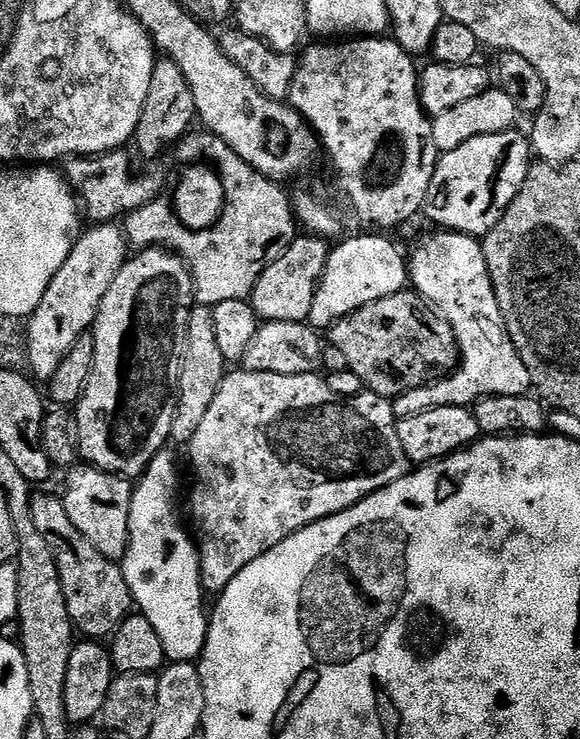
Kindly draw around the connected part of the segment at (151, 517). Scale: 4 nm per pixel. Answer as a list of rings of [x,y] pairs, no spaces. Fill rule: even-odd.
[[[170,452],[157,454],[135,485],[130,506],[130,538],[122,567],[139,615],[154,626],[162,642],[165,661],[190,664],[199,661],[202,654],[210,616],[206,608],[204,612],[206,593],[200,577],[200,554],[189,529],[180,525],[180,512],[176,509],[180,476]]]

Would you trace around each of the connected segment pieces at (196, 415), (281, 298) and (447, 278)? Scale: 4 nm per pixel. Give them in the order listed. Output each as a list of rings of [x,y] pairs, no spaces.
[[[193,307],[188,319],[186,355],[180,361],[180,377],[176,387],[176,409],[170,437],[173,445],[176,443],[180,446],[187,446],[194,438],[198,425],[205,420],[210,410],[210,402],[214,402],[214,394],[218,394],[218,386],[222,386],[225,375],[226,361],[222,350],[218,350],[218,337],[214,334],[212,308]]]
[[[311,234],[297,235],[295,242],[258,278],[254,286],[250,303],[261,321],[305,323],[310,314],[310,306],[314,306],[314,294],[320,285],[322,274],[326,270],[330,244],[323,236]]]
[[[432,230],[429,236],[424,236],[417,242],[416,249],[413,250],[412,256],[410,252],[407,261],[411,287],[452,327],[452,332],[456,335],[456,345],[460,348],[460,359],[458,367],[451,374],[405,392],[403,396],[395,397],[392,400],[392,409],[397,418],[413,416],[442,406],[467,408],[485,396],[529,395],[533,391],[532,379],[504,325],[504,316],[500,312],[498,298],[494,294],[494,286],[486,266],[483,243],[475,236],[467,236],[465,232]]]

